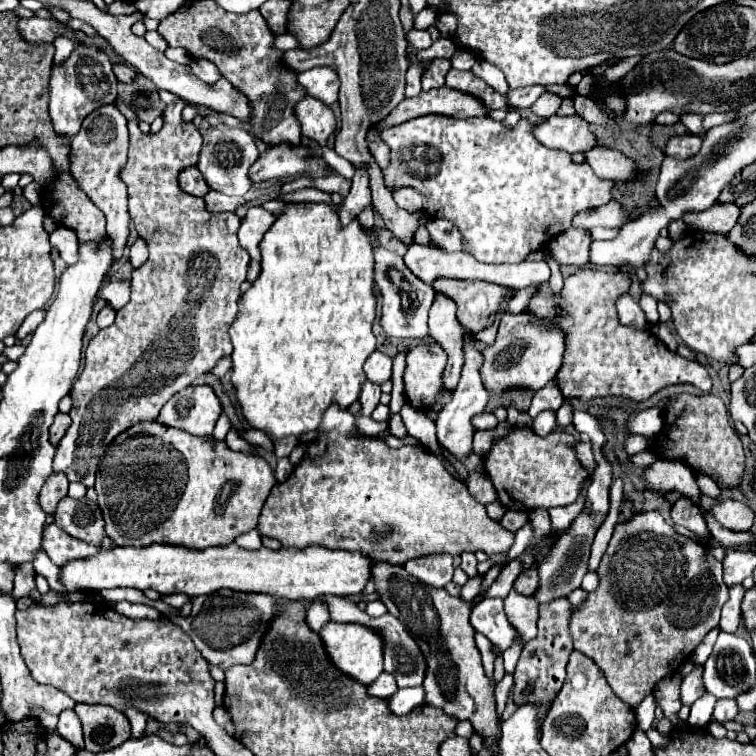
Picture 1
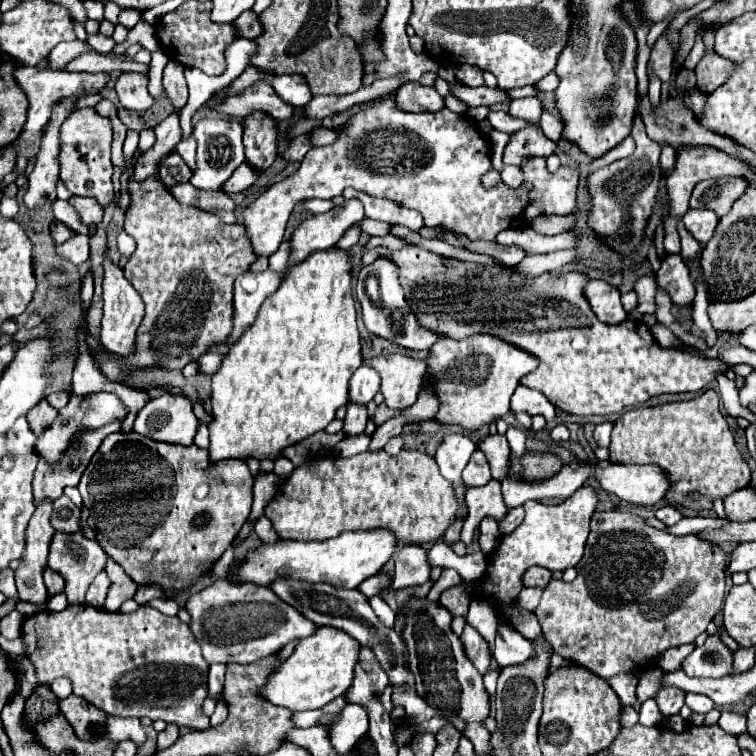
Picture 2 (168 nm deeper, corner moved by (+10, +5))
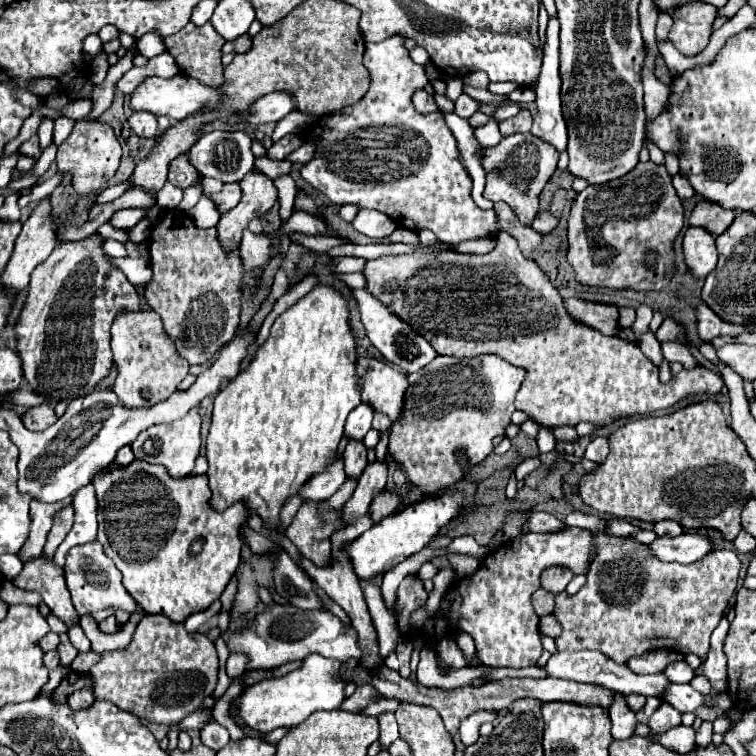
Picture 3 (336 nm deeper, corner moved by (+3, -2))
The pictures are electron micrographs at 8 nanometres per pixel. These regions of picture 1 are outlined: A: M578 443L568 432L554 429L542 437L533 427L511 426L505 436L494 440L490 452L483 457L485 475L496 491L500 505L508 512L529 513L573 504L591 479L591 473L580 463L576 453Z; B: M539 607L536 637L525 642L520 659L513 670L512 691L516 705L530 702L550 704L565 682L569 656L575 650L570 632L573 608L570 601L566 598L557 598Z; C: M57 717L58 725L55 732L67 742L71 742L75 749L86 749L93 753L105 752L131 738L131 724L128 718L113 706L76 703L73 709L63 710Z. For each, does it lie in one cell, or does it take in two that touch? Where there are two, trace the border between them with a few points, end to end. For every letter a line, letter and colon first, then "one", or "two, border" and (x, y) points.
A: one
B: one
C: two, border (73, 709), (82, 728), (84, 748)

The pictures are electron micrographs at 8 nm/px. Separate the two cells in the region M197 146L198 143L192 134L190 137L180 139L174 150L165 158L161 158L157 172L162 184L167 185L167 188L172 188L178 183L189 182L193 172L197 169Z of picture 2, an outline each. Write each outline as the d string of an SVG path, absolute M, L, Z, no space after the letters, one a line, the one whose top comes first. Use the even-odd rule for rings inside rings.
M190 135L190 137L185 137L184 139L180 139L180 142L174 150L180 154L180 157L184 159L184 162L188 167L190 167L191 171L195 172L197 169L197 162L196 162L196 151L198 143L196 143L195 137Z
M172 150L165 158L161 158L157 172L162 184L167 185L167 188L172 188L178 183L189 182L193 174L184 159L175 150Z

